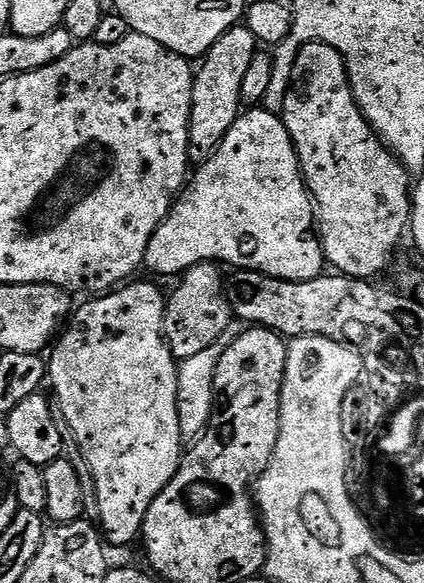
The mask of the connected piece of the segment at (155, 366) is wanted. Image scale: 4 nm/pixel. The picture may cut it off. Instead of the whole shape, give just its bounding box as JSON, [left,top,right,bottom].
[48,282,184,544]

